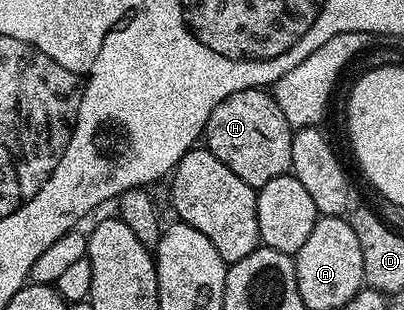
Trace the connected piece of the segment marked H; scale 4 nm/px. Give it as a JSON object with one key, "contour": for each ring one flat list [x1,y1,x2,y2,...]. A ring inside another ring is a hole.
{"contour":[[250,88,225,98,225,102,209,114,205,147,225,162,241,182,258,190,265,186,265,182,273,182,273,178,291,172,292,135,292,126,285,114,281,114,281,106,277,106,274,95,262,88]]}

